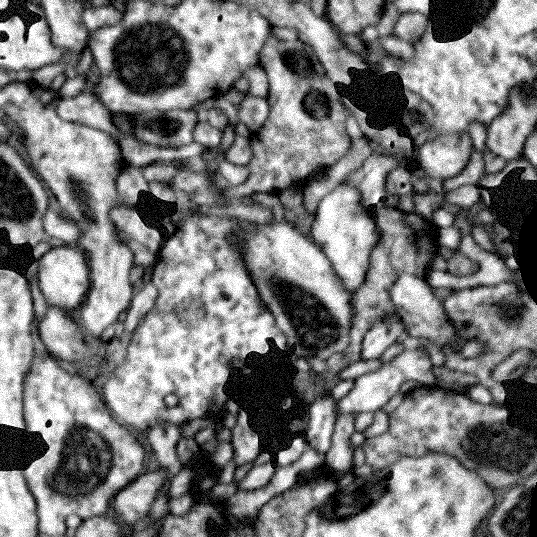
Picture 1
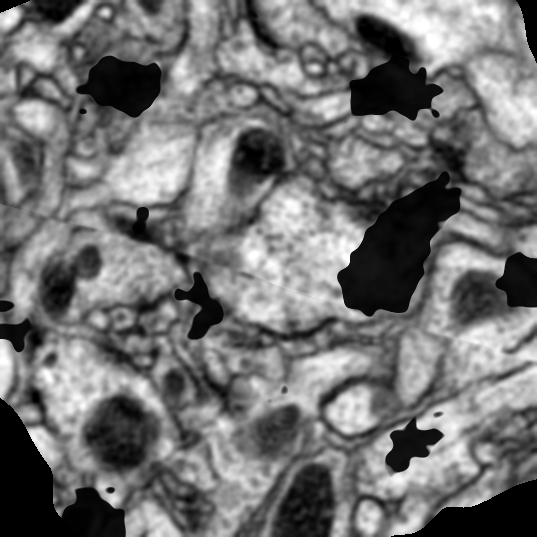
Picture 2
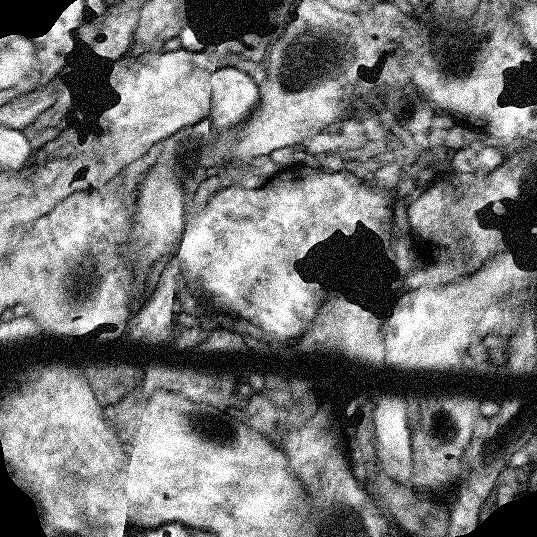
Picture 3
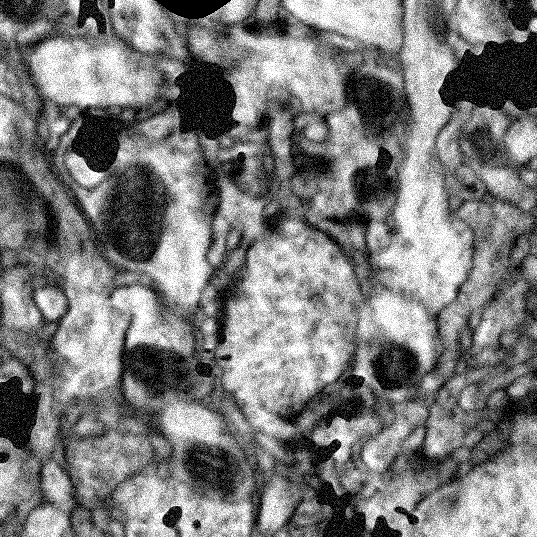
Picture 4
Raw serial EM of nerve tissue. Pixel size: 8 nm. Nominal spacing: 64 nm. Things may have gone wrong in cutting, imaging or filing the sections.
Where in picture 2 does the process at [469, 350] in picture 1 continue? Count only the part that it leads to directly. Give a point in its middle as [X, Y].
[195, 64]

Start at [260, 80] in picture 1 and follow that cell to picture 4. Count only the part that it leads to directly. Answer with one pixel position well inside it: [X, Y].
[317, 132]

